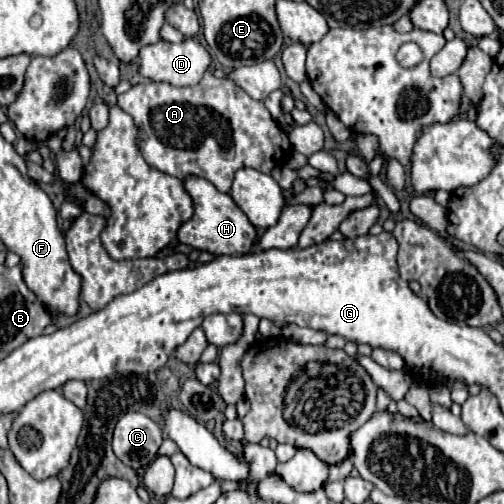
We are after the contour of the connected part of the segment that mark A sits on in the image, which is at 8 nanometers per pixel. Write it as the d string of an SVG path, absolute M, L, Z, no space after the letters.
M210 71L204 73L202 83L194 87L172 87L168 83L140 83L130 87L126 93L118 95L118 107L132 115L134 125L140 135L140 153L146 163L162 173L186 179L188 175L198 175L216 185L218 191L228 193L234 173L242 167L252 167L262 173L270 173L274 167L284 165L290 159L292 147L288 135L272 119L262 101L252 99L244 89L240 89L232 79L216 79Z

